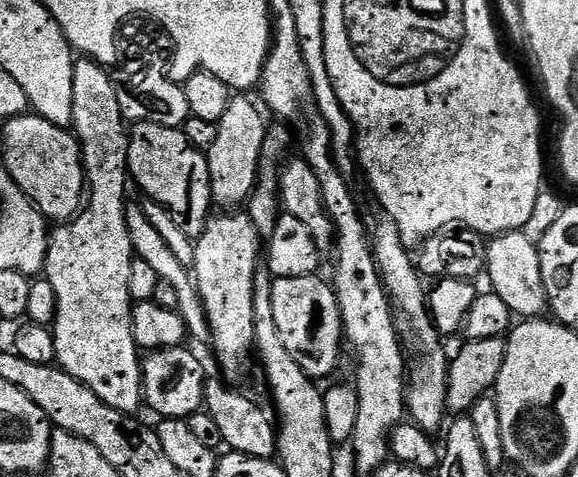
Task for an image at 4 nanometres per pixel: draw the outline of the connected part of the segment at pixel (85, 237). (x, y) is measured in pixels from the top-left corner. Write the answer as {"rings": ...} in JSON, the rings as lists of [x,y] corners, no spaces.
{"rings":[[[76,58],[73,69],[71,127],[75,138],[79,140],[79,150],[83,152],[85,187],[89,194],[79,214],[56,226],[47,241],[45,278],[53,285],[53,293],[57,293],[57,313],[53,324],[57,345],[55,363],[68,371],[74,379],[93,389],[93,393],[97,393],[97,397],[101,397],[105,405],[113,405],[113,409],[126,415],[135,415],[138,407],[144,406],[145,400],[141,351],[135,346],[133,337],[133,300],[129,293],[129,269],[133,258],[127,224],[129,123],[124,119],[123,110],[117,101],[117,89],[111,80],[111,73],[94,59]]]}

